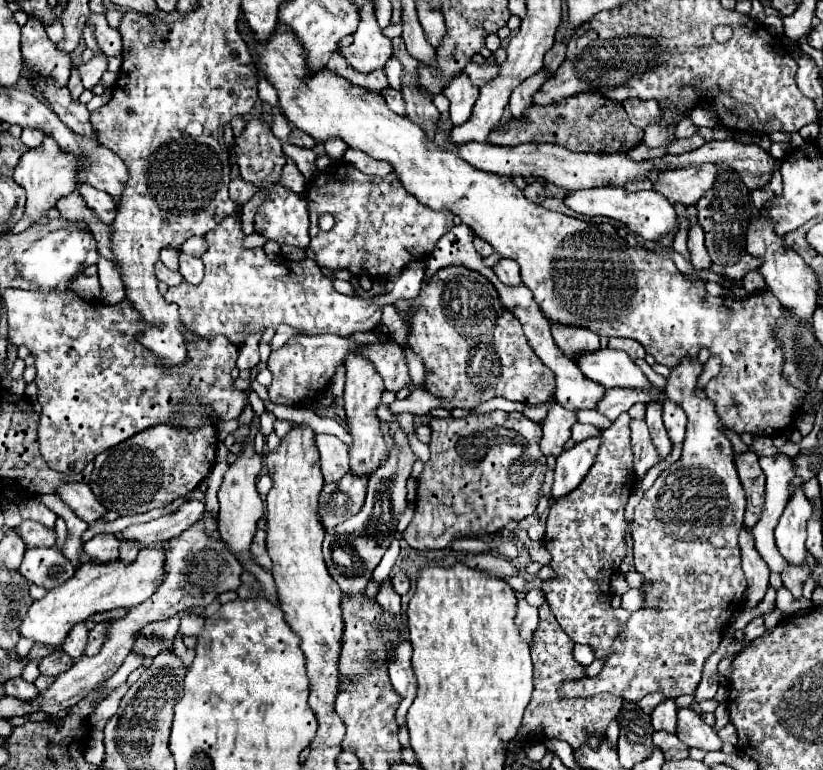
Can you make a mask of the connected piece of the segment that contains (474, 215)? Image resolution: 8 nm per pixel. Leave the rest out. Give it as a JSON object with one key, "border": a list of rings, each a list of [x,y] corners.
{"border":[[[281,25],[275,29],[273,37],[269,37],[267,45],[259,45],[255,37],[253,41],[257,55],[261,57],[261,69],[279,93],[281,111],[297,129],[321,143],[333,137],[343,139],[351,149],[359,149],[377,161],[387,161],[401,185],[417,197],[421,205],[433,211],[447,209],[453,215],[459,215],[461,221],[469,225],[477,237],[485,239],[501,257],[509,257],[519,263],[523,283],[529,287],[533,299],[551,325],[583,327],[597,335],[635,339],[649,355],[655,357],[657,363],[667,367],[673,367],[683,359],[695,359],[701,349],[709,349],[711,355],[721,359],[721,371],[707,383],[705,395],[715,403],[715,411],[725,427],[735,433],[765,437],[775,437],[787,427],[793,427],[805,393],[789,385],[783,375],[785,355],[773,333],[777,329],[777,321],[785,317],[785,309],[773,293],[763,291],[747,299],[713,297],[707,293],[705,281],[685,279],[671,257],[663,259],[657,251],[641,245],[631,247],[623,237],[619,237],[613,225],[581,221],[531,203],[509,177],[475,169],[455,151],[439,147],[435,139],[429,139],[423,127],[393,113],[381,95],[353,87],[349,81],[327,69],[313,75],[305,73],[303,49],[295,41],[293,33],[285,31]]]}

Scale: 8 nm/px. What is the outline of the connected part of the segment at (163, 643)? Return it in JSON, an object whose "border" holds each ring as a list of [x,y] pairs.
{"border":[[[171,625],[171,637],[157,637],[157,635],[143,635],[139,633],[135,637],[135,645],[133,645],[133,653],[141,655],[141,657],[155,657],[161,651],[173,651],[173,643],[175,643],[175,629]]]}

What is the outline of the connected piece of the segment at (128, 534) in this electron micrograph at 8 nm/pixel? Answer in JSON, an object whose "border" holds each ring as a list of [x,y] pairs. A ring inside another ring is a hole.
{"border":[[[189,499],[175,513],[153,519],[149,523],[131,525],[125,531],[115,533],[115,537],[119,541],[135,541],[141,547],[149,547],[153,543],[163,543],[171,537],[177,537],[181,531],[185,531],[191,523],[195,523],[201,517],[203,511],[205,511],[205,505],[201,501]]]}

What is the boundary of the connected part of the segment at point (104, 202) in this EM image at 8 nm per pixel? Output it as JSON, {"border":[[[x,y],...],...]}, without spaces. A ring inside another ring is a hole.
{"border":[[[79,183],[77,191],[79,191],[81,197],[85,199],[87,207],[89,207],[103,223],[111,223],[111,221],[113,221],[115,201],[113,201],[113,197],[109,197],[109,193],[99,191],[99,189],[91,187],[89,183]]]}

